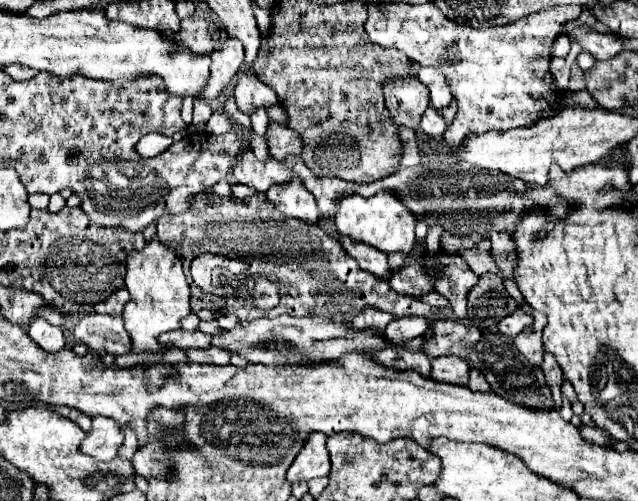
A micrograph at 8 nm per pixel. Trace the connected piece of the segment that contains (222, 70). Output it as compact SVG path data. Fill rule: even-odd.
M226 38L218 50L212 52L212 72L208 78L208 88L204 88L202 98L214 102L222 90L232 82L244 62L244 46L236 38Z

